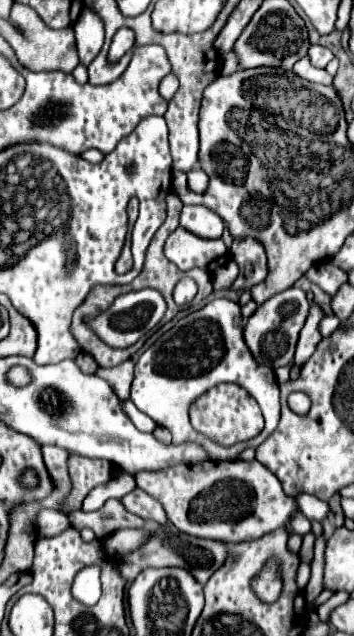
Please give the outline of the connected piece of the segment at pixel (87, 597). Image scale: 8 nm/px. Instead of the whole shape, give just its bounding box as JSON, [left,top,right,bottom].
[72,566,100,606]

